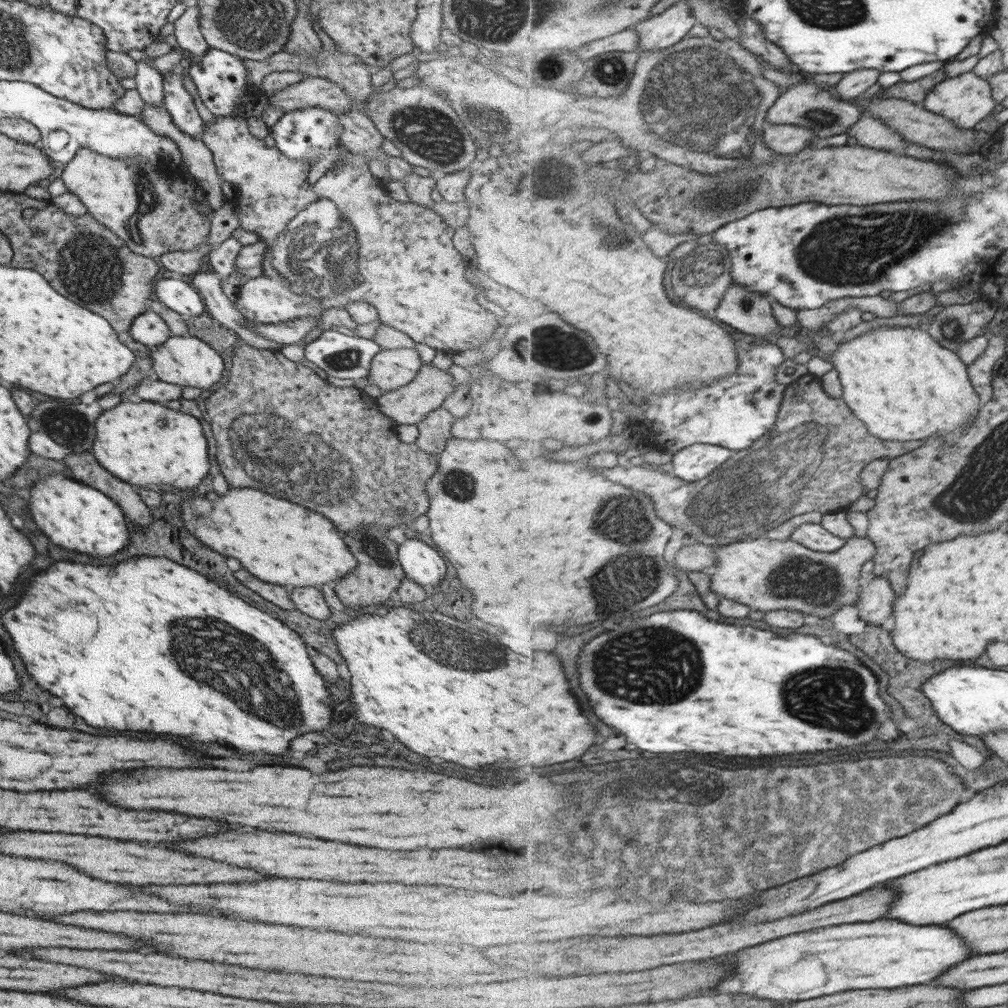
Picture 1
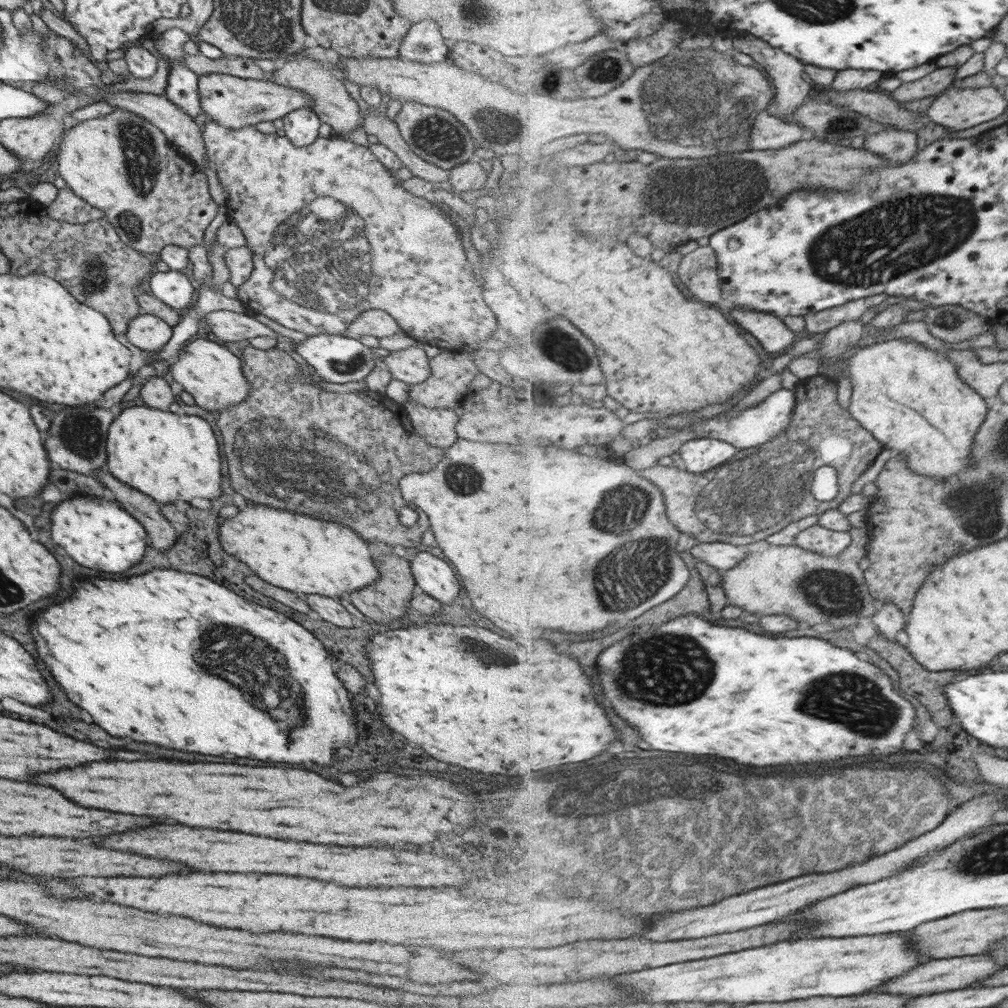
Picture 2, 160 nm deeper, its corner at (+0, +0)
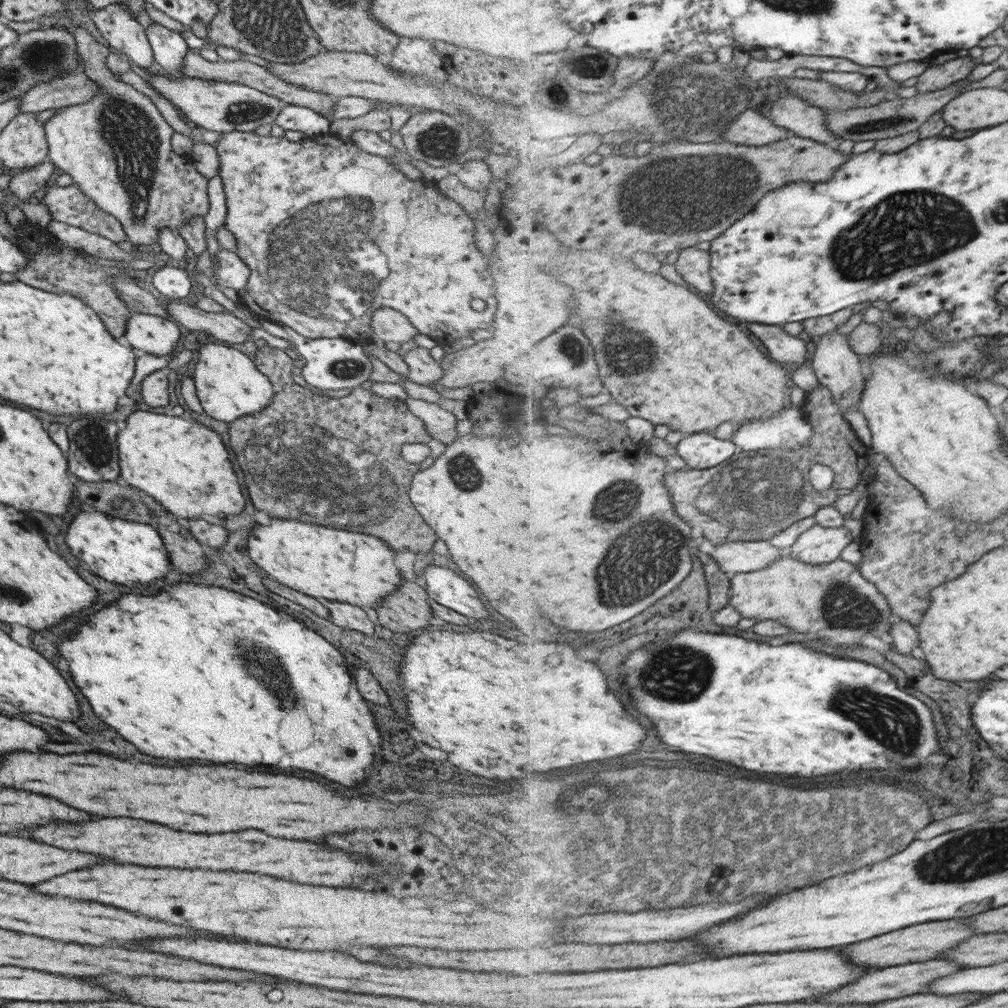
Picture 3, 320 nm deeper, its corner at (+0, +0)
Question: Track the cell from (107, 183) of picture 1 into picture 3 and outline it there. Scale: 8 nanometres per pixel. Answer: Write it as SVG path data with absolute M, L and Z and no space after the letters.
M79 26L72 34L75 51L84 64L82 72L96 84L94 95L85 102L54 109L52 117L43 123L44 137L48 144L47 160L59 170L69 174L85 198L103 212L118 220L125 232L127 247L157 243L161 228L178 231L189 219L204 218L209 210L207 196L208 179L197 173L188 157L177 155L170 149L169 138L173 129L161 117L159 110L148 97L133 89L131 85L116 79L104 63L110 47L97 42L97 38Z

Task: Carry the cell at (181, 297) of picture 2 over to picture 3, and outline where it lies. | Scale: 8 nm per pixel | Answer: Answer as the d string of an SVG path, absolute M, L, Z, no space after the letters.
M158 265L150 274L153 288L171 301L185 298L191 290L190 278L183 269Z

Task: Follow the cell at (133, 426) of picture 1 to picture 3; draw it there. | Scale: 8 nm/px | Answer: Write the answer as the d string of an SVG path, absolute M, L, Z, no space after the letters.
M131 410L125 428L117 433L119 476L139 488L163 508L181 518L219 521L243 510L245 498L237 482L221 437L188 417L168 416L163 411Z

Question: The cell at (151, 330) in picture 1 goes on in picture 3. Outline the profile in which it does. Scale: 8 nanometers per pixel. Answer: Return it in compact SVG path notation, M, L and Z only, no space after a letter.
M133 313L126 320L124 336L132 348L153 356L165 356L174 352L179 328L165 317Z

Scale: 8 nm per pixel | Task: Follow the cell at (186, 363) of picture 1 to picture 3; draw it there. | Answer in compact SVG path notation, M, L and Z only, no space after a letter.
M211 343L197 345L196 352L190 363L191 377L196 396L207 416L228 424L240 416L264 410L272 401L274 397L272 384L255 368L253 360L243 352Z

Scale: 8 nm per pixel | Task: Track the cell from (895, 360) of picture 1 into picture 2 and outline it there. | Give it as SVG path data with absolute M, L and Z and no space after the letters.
M903 338L861 348L847 359L846 368L853 383L850 414L873 432L873 436L882 442L883 450L904 454L908 468L913 472L921 476L934 476L939 480L967 472L971 468L973 446L978 431L988 418L990 404L961 378L959 368L952 360Z

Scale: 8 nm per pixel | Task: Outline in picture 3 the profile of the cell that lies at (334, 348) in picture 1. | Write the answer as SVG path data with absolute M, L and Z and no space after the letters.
M271 318L259 319L259 324L267 334L287 341L291 346L291 354L300 354L304 358L304 364L300 366L300 375L313 388L343 390L343 388L357 387L370 378L372 364L361 344L354 344L351 340L344 338L307 339Z

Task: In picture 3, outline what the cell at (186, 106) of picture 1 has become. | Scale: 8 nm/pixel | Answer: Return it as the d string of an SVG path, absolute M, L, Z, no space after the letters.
M151 23L144 28L144 33L155 62L164 68L170 77L183 77L178 72L178 68L183 55L189 50L183 37L179 36L178 32L168 30L159 23Z

